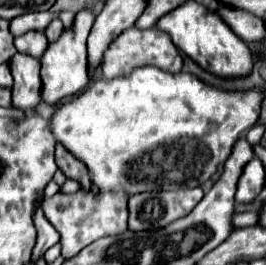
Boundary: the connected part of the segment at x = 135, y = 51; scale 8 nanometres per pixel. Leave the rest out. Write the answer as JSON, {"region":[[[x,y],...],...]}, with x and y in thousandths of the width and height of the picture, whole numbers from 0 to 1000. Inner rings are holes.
{"region":[[[492,102],[477,117],[462,117],[417,170],[410,185],[395,192],[395,215],[387,215],[387,291],[395,298],[432,298],[447,283],[477,283],[492,275],[508,253],[530,253],[530,245],[575,245],[575,253],[598,253],[613,268],[635,268],[635,275],[673,275],[680,253],[688,253],[688,223],[665,192],[665,177],[650,170],[643,140],[620,132],[613,117],[598,117],[590,102],[568,102],[568,109],[515,109],[515,102]]]}

